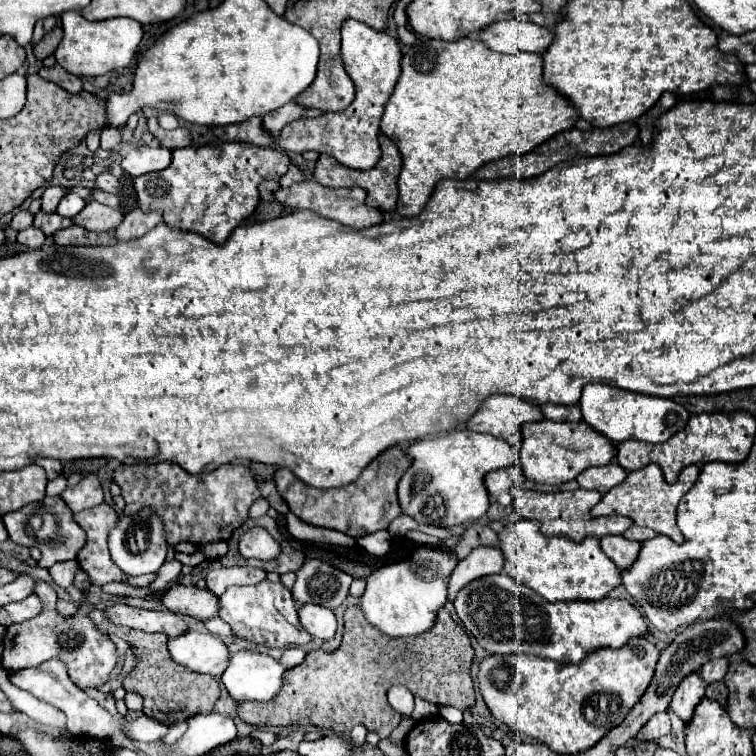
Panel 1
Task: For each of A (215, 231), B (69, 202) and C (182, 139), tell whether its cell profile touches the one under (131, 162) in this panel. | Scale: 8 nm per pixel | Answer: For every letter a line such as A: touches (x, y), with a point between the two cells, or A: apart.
A: touches (157, 171)
B: apart
C: touches (166, 147)

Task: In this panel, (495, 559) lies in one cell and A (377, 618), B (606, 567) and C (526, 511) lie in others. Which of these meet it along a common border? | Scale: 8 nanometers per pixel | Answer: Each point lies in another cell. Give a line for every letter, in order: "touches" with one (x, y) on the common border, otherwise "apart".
A: touches (449, 580)
B: touches (504, 557)
C: apart

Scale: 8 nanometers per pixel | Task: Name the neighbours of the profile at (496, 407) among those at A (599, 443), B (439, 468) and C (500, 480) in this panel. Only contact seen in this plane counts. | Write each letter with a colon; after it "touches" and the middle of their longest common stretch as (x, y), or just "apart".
A: touches (520, 430)
B: touches (492, 435)
C: apart

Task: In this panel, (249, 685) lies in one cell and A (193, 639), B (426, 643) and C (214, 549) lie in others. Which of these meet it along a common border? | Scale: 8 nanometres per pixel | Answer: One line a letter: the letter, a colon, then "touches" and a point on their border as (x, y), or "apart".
A: touches (226, 667)
B: touches (270, 699)
C: apart

